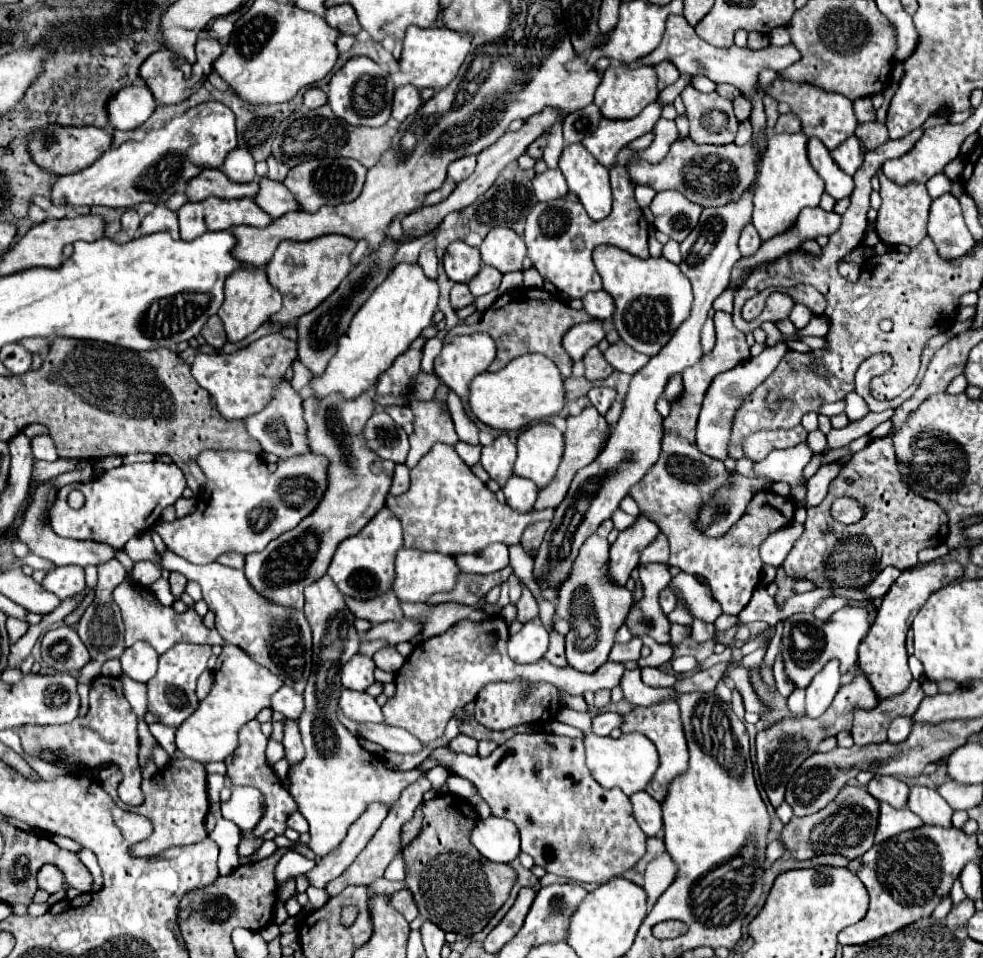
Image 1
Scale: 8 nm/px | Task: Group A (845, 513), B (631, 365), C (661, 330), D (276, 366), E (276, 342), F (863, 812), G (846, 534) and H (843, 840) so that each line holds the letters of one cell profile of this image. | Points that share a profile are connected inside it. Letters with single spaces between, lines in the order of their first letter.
A
B
C
D E
F H
G

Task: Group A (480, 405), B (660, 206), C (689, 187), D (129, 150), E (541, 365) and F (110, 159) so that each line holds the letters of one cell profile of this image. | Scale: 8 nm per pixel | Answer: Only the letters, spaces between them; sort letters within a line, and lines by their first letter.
A E
B
C
D F

